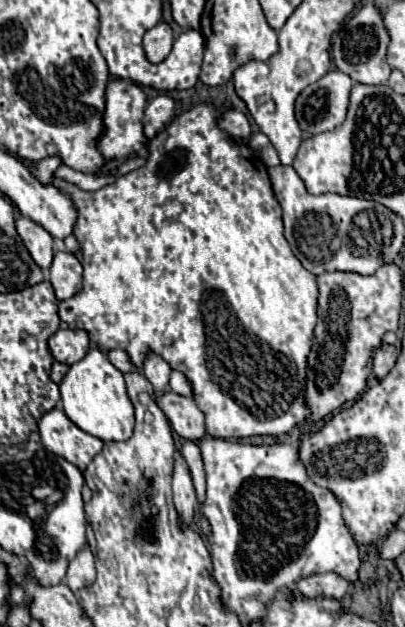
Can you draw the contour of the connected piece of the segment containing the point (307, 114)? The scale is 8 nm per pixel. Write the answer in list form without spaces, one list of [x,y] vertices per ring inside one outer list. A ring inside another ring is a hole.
[[[332,70],[318,82],[306,86],[296,98],[296,120],[300,128],[308,134],[320,134],[342,124],[352,84],[346,74]]]

